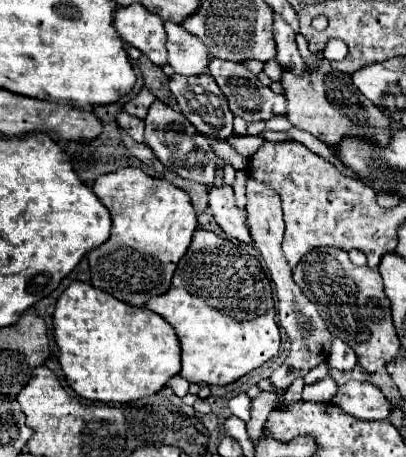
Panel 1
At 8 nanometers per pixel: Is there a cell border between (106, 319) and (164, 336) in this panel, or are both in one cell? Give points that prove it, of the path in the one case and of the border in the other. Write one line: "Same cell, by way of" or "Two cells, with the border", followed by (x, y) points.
Same cell, by way of (116, 328), (149, 344)

